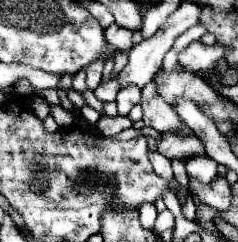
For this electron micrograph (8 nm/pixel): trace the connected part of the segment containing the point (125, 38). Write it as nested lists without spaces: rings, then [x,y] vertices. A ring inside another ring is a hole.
[[[111,24],[107,30],[105,30],[105,38],[109,40],[109,44],[113,44],[117,50],[129,50],[133,46],[133,32],[129,28],[123,28],[123,26],[117,26],[117,24]]]

